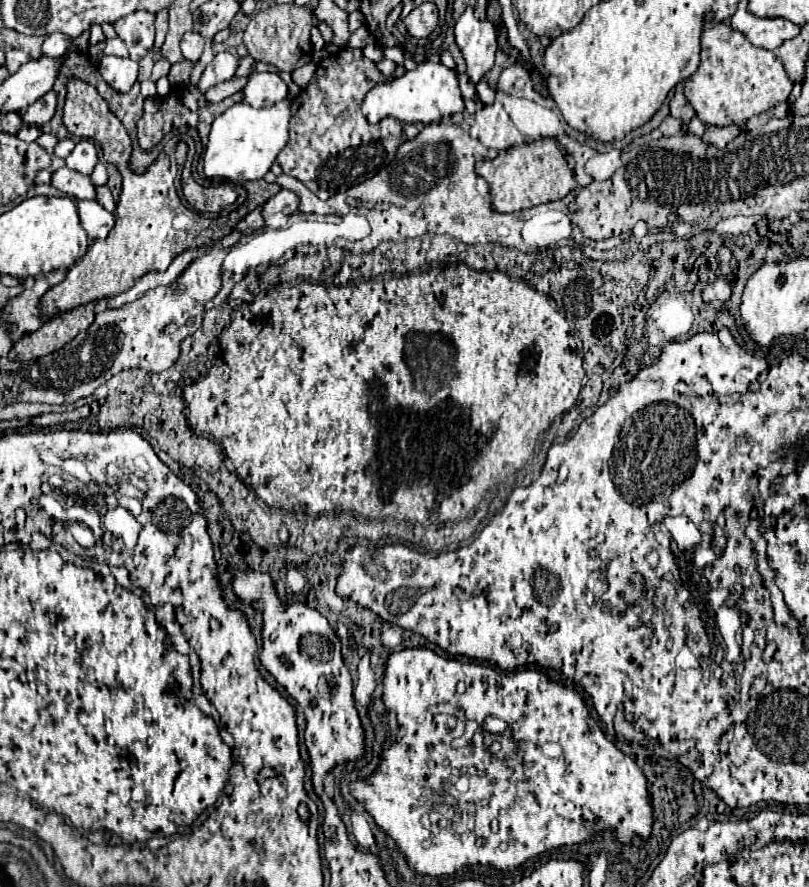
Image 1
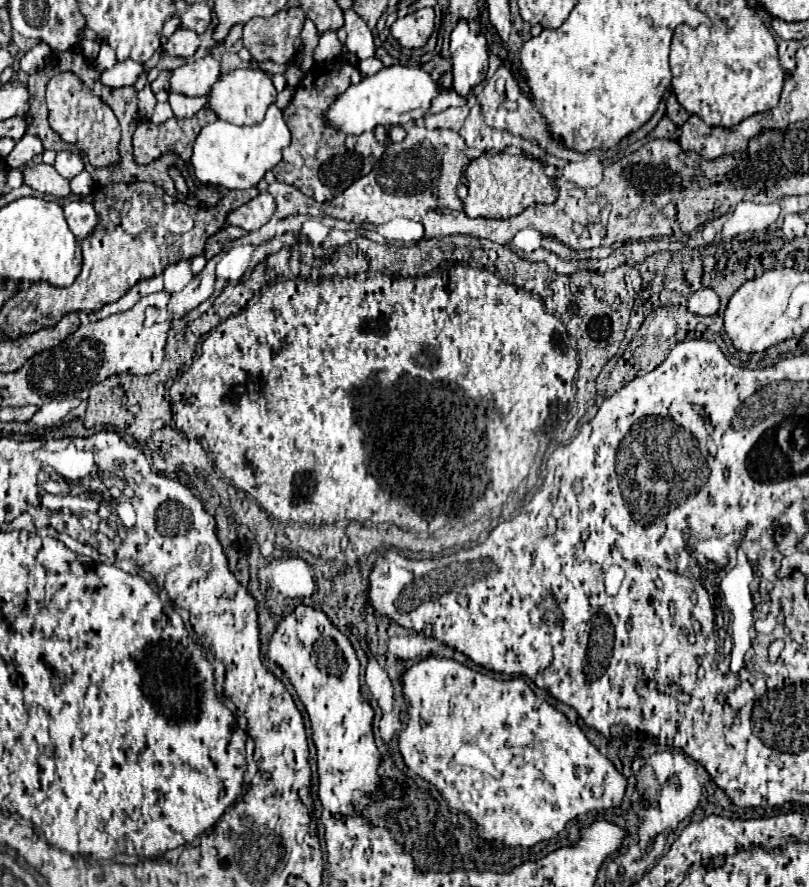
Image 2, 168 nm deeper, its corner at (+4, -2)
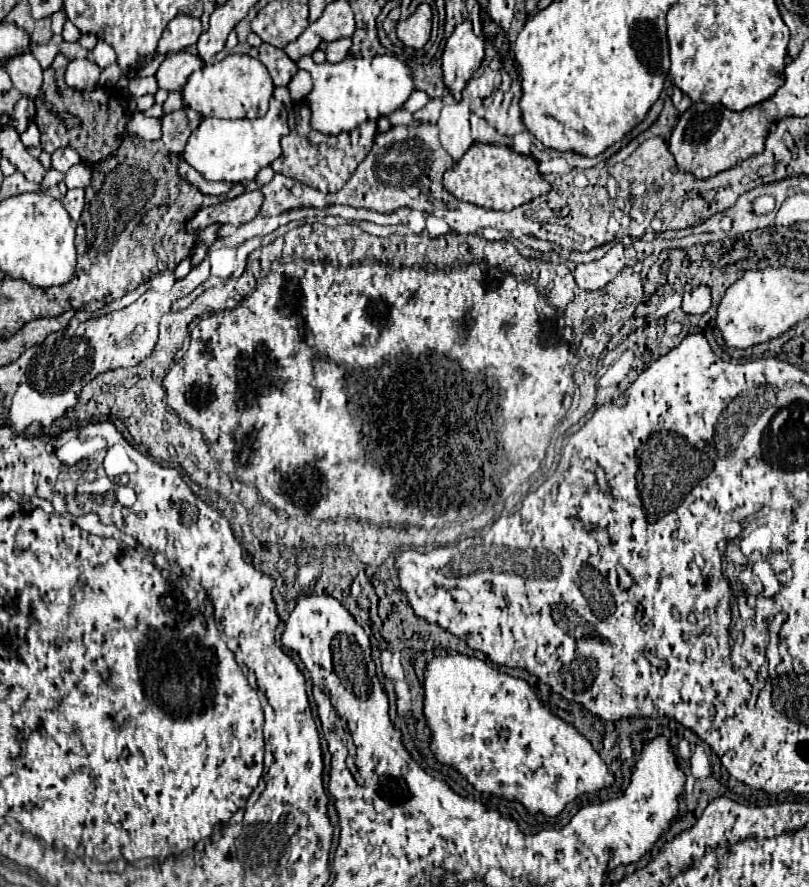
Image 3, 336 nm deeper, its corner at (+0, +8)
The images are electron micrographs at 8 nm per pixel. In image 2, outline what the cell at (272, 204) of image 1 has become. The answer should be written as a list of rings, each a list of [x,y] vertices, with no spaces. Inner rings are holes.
[[[262,192],[254,200],[246,202],[244,206],[240,206],[234,212],[230,212],[226,224],[234,224],[234,226],[244,228],[246,232],[252,232],[252,230],[258,230],[260,226],[264,226],[272,218],[274,210],[276,210],[276,200],[272,200],[272,196],[268,192]]]

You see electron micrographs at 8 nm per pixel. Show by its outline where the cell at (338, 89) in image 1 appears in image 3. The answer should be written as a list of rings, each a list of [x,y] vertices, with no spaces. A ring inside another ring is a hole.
[[[306,106],[294,110],[294,120],[288,120],[290,134],[282,138],[282,156],[272,162],[274,172],[290,176],[320,192],[338,192],[354,174],[358,164],[366,158],[374,144],[376,124],[366,122],[354,132],[346,134],[346,146],[338,142],[340,136],[326,136],[310,128],[310,110]],[[344,146],[344,148],[342,148]]]

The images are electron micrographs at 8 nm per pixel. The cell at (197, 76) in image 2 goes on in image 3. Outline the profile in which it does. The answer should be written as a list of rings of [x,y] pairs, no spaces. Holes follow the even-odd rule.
[[[190,52],[168,54],[154,76],[162,90],[172,92],[172,90],[180,90],[186,84],[188,76],[194,70],[200,70],[202,66],[204,66],[204,62],[196,54],[190,54]]]

